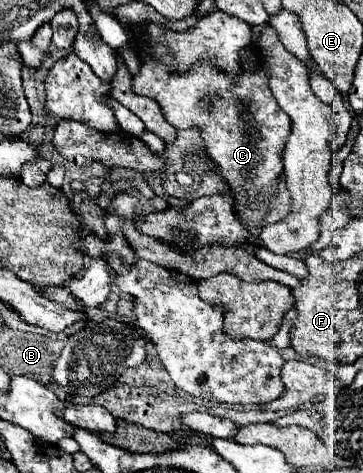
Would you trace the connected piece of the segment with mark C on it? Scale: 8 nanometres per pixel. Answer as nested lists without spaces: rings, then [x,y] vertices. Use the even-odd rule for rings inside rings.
[[[144,32],[134,36],[140,70],[134,76],[132,90],[140,96],[154,98],[174,128],[198,128],[202,132],[210,158],[220,166],[222,176],[236,192],[238,214],[248,226],[262,226],[272,208],[268,200],[278,196],[278,178],[284,172],[282,154],[292,130],[290,116],[276,104],[268,86],[270,74],[264,68],[264,54],[252,46],[256,68],[242,70],[240,74],[224,72],[210,60],[198,60],[186,74],[172,74],[172,50],[162,42],[148,42],[144,36]]]

